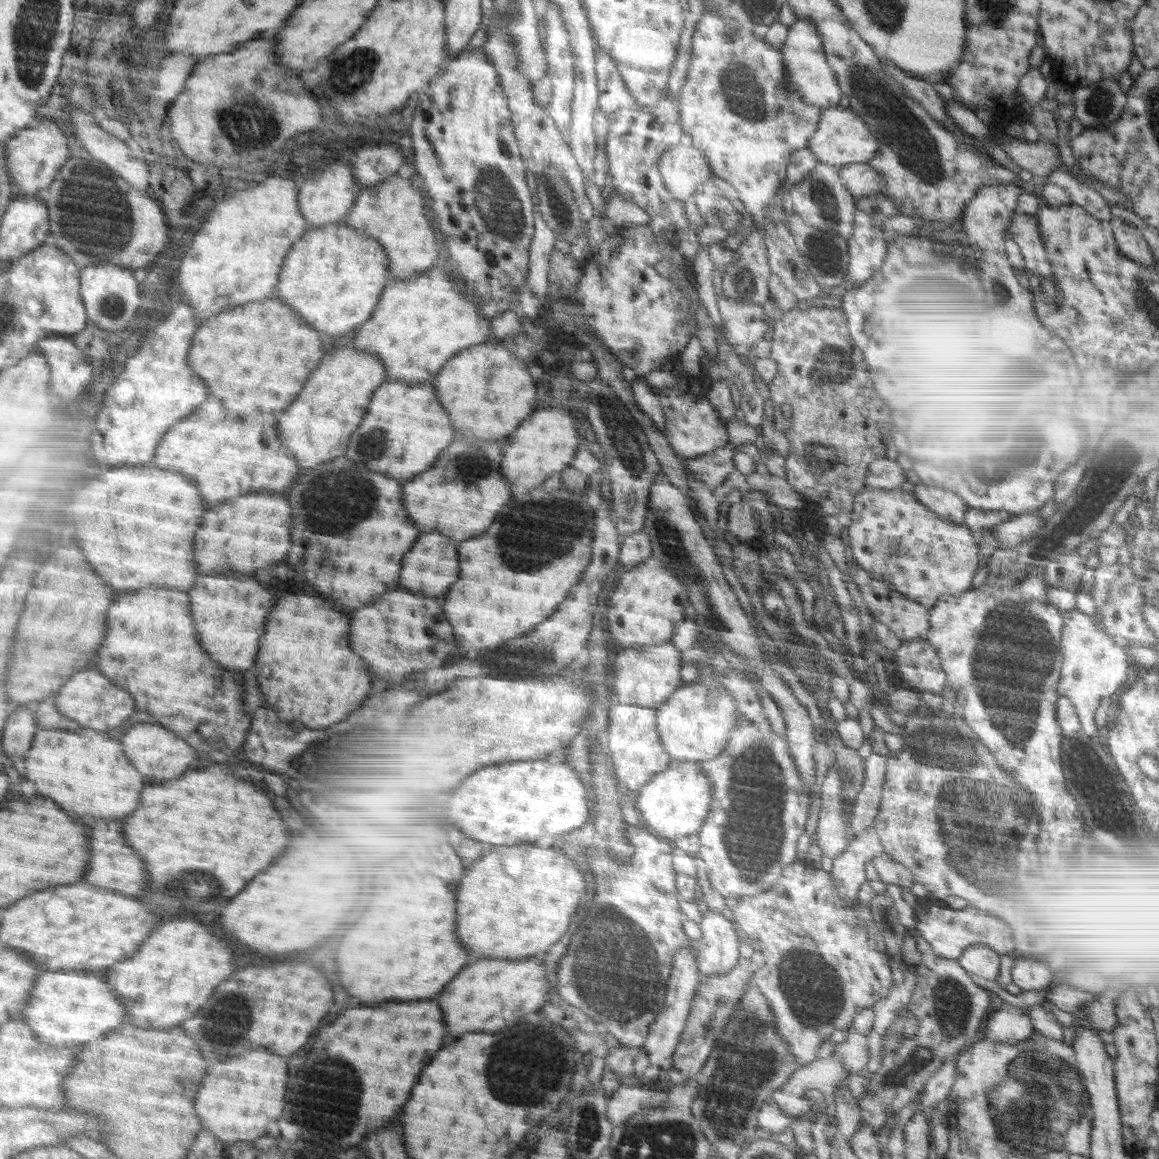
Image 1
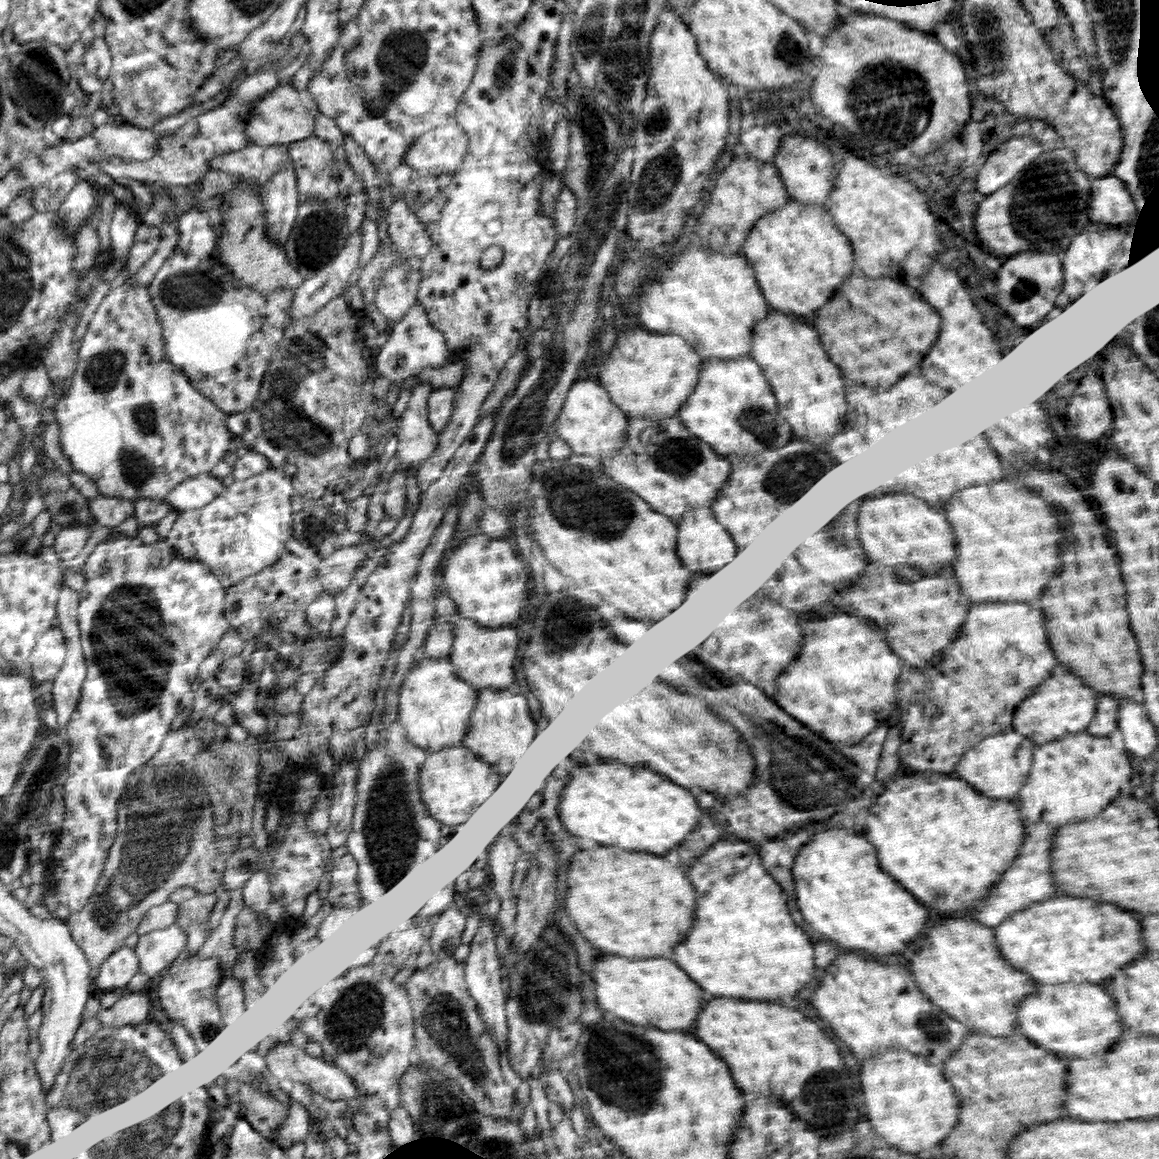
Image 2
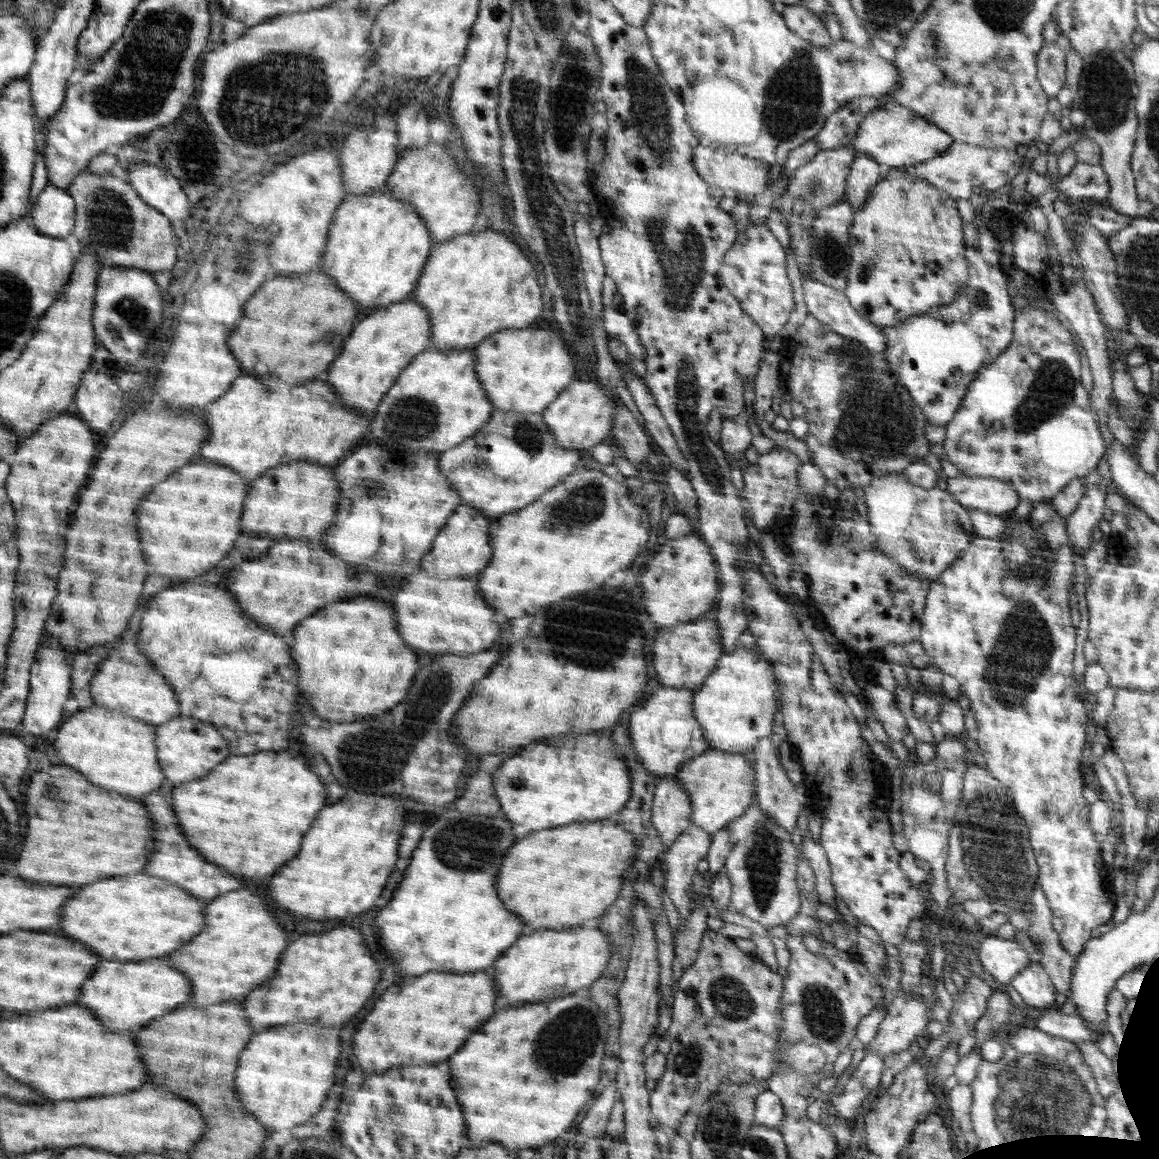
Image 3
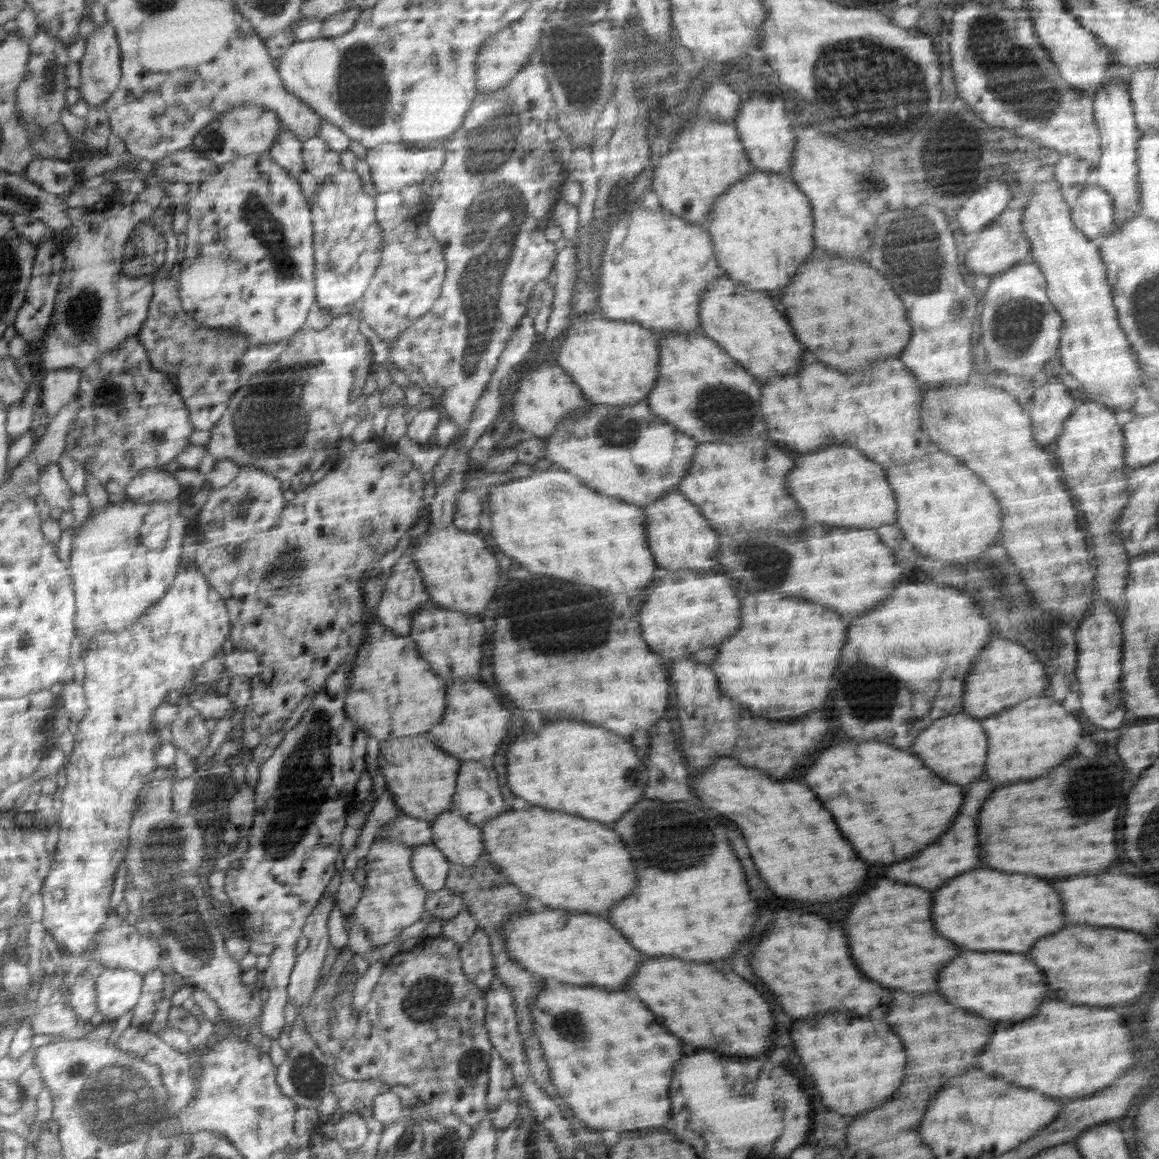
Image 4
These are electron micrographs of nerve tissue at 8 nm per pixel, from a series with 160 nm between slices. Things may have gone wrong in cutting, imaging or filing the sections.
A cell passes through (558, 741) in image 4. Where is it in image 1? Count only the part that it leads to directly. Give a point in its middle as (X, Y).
(512, 805)

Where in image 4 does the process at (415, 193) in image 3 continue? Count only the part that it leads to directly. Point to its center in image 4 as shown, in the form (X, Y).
(707, 158)

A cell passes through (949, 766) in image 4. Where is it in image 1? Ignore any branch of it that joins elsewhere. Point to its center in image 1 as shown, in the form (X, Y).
(155, 752)

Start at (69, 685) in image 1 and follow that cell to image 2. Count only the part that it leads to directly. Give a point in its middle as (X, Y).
(1060, 705)

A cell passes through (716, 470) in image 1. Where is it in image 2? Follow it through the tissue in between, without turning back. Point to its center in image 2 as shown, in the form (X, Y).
(416, 441)

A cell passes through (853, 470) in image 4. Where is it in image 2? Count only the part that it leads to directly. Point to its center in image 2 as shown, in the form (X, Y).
(896, 529)

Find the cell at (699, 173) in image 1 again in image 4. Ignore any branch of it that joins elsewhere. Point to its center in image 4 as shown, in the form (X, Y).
(392, 167)

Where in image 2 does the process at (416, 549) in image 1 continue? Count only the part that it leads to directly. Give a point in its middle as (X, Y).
(703, 548)

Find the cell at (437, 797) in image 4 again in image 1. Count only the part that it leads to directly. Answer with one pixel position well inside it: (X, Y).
(675, 804)

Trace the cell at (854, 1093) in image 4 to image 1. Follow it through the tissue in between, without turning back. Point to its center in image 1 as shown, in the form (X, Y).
(237, 1099)

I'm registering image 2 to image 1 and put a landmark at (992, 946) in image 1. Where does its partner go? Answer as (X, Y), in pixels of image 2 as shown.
(156, 934)

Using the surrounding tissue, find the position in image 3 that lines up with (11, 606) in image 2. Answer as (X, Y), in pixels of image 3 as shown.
(1138, 617)

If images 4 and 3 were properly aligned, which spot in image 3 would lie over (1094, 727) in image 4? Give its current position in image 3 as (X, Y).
(64, 727)

